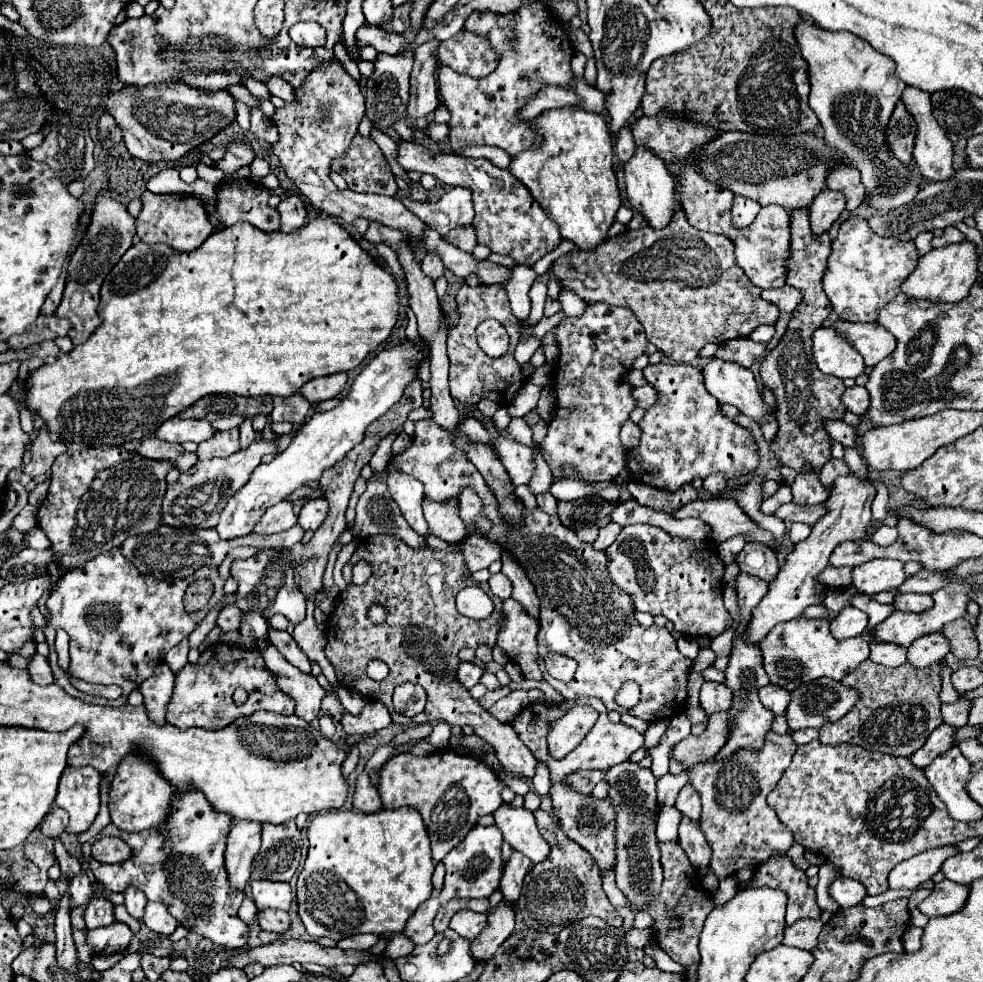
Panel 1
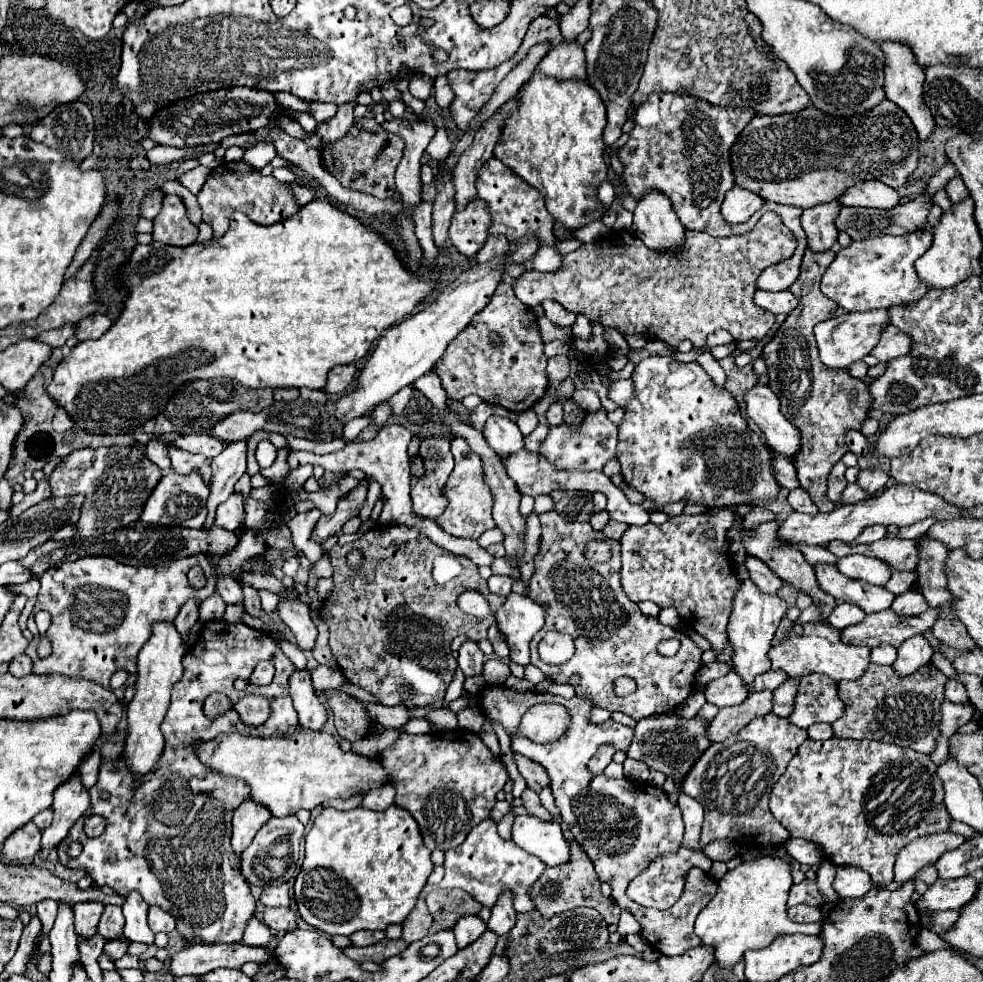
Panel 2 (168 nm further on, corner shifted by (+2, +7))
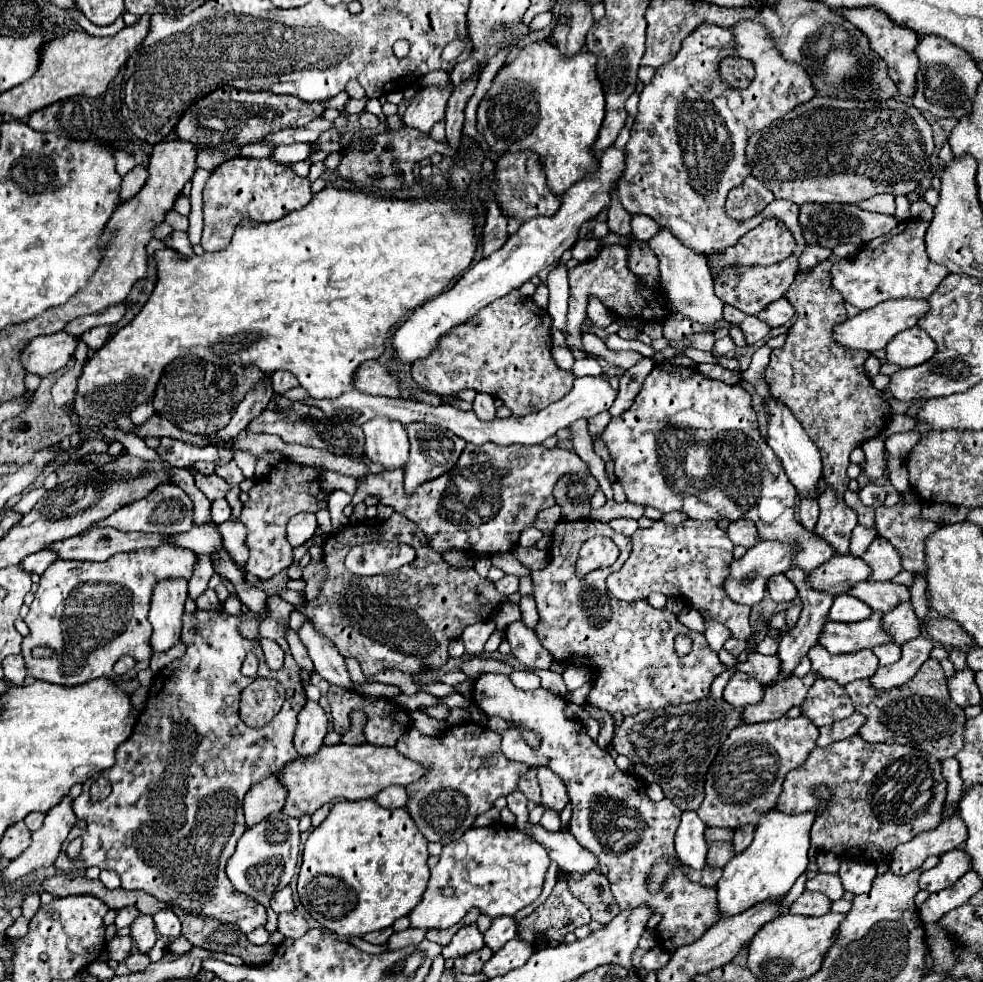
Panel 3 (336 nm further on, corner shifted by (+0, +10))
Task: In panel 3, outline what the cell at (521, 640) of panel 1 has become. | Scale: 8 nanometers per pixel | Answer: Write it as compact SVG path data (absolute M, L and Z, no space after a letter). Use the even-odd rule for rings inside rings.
M521 619L507 627L505 637L511 645L513 657L521 665L527 665L531 669L549 669L551 667L551 663L553 663L551 653L541 647L533 629L529 629Z

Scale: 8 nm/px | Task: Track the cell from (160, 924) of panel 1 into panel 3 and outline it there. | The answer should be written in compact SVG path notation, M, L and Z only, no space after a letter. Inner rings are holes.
M161 909L157 915L153 915L153 919L155 919L155 927L159 935L169 939L175 939L181 935L181 921L171 909Z

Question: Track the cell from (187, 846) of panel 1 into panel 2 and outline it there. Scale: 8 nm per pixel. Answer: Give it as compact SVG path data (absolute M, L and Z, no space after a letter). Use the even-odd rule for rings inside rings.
M217 620L217 622L207 622L207 624L203 624L203 630L201 630L199 638L197 638L195 644L189 648L189 652L183 656L183 678L181 678L179 682L175 682L175 686L173 686L173 690L171 690L169 712L165 714L165 720L163 720L163 724L161 724L161 732L163 732L163 736L165 736L165 748L163 748L163 754L161 754L157 766L155 766L151 772L147 772L145 776L139 776L139 778L137 778L137 776L127 768L123 756L119 756L115 762L101 760L97 784L95 784L93 788L89 788L89 794L91 794L91 808L87 810L87 814L99 814L99 816L103 816L105 822L107 822L107 824L105 824L105 832L103 832L99 838L87 838L85 832L83 832L83 818L79 818L79 820L75 822L75 826L69 830L69 838L71 838L71 840L79 840L79 842L83 844L83 852L81 852L79 858L69 858L69 856L63 852L63 854L59 854L59 862L61 862L63 866L67 866L67 868L85 870L85 872L95 880L97 886L103 886L103 884L105 884L105 886L113 888L117 894L127 896L127 892L133 892L133 890L139 892L139 894L143 896L143 900L145 900L149 906L159 906L159 908L163 908L165 912L169 912L173 918L177 918L175 922L177 922L179 934L181 934L183 938L187 938L189 942L241 942L243 930L245 930L247 922L255 916L255 898L251 896L249 884L243 880L243 876L241 876L241 872L239 872L239 856L233 852L229 840L231 840L231 818L233 818L233 812L235 812L235 808L237 808L243 800L249 798L251 790L249 790L247 782L243 782L243 780L239 780L239 778L233 778L233 776L221 776L219 772L215 772L215 770L207 768L205 764L201 764L199 758L197 758L197 748L195 748L195 744L215 740L215 738L217 738L219 734L223 734L223 732L239 732L239 734L245 734L245 736L259 736L259 738L273 738L275 734L279 734L279 736L291 736L291 734L299 728L297 716L295 716L295 708L293 708L293 702L291 702L291 696L289 696L289 678L291 678L293 672L295 672L293 662L281 652L279 644L273 640L273 636L271 636L269 632L253 630L253 628L249 628L249 626L241 624L241 622L239 622L239 624L229 624L229 622L225 622L225 620ZM259 660L269 660L269 662L275 666L273 682L271 682L269 686L253 686L253 684L247 684L245 692L237 692L237 690L233 688L233 682L235 682L237 678L249 680L249 676L251 676L251 672L253 672L253 668L257 666ZM215 692L223 692L223 694L231 700L231 704L235 704L235 702L237 702L241 696L245 696L245 694L263 694L263 696L267 696L267 698L271 700L271 716L269 716L269 720L267 720L263 726L259 726L259 728L253 728L253 726L243 724L243 722L239 720L239 714L237 714L235 710L227 710L223 716L217 716L217 718L211 720L211 718L207 718L207 716L203 714L203 704L205 704L207 696L209 696L209 694L215 694ZM103 790L111 794L109 800L101 800L101 792L103 792Z

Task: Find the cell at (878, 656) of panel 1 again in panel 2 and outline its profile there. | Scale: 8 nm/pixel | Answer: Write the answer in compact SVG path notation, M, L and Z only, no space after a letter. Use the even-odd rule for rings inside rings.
M883 644L883 646L877 646L871 650L871 662L873 664L887 664L891 666L897 658L897 650L891 648L889 644Z

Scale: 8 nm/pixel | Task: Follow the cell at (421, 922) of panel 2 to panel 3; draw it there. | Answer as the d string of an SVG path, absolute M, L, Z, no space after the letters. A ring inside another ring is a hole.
M493 823L487 827L473 827L465 831L459 841L443 847L437 867L431 869L431 879L421 903L409 913L411 927L447 929L459 923L471 907L481 909L481 913L489 917L515 915L539 899L549 865L551 861L545 849L511 825ZM441 887L453 887L455 895L441 897Z

